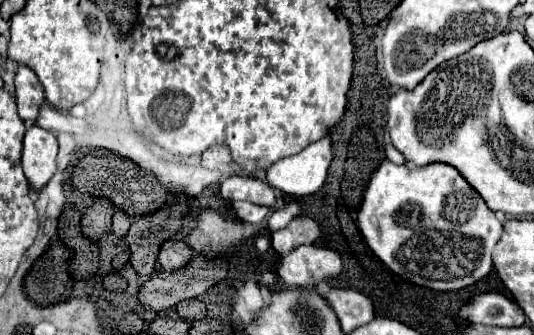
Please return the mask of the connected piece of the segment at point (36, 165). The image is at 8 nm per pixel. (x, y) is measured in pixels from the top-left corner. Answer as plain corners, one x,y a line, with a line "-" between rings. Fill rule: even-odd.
30,127
24,135
22,167
32,191
40,191
56,173
58,141
52,131

